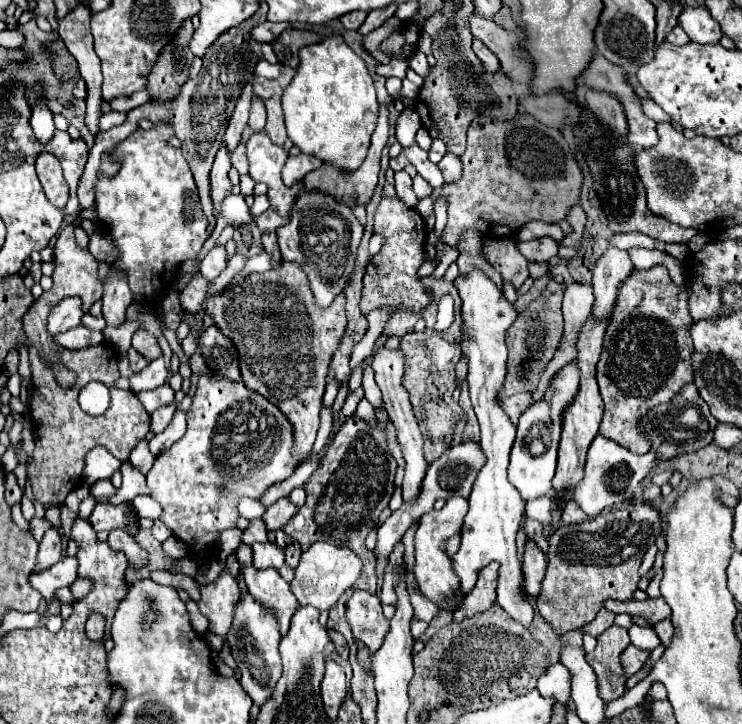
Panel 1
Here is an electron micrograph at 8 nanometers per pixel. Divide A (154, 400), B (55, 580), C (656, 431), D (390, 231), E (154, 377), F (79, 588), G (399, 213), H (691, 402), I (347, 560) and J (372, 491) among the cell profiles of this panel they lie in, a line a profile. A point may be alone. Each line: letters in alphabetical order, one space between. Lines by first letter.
A
B
C H
D G
E
F
I
J

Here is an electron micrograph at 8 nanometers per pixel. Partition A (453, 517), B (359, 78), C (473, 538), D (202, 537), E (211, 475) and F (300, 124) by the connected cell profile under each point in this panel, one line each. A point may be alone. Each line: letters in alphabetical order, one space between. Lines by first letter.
A
B F
C
D E

